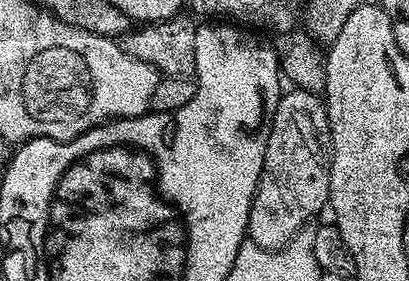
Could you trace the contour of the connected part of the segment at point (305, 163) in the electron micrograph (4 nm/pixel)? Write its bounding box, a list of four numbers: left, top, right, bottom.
[246,88,330,250]

